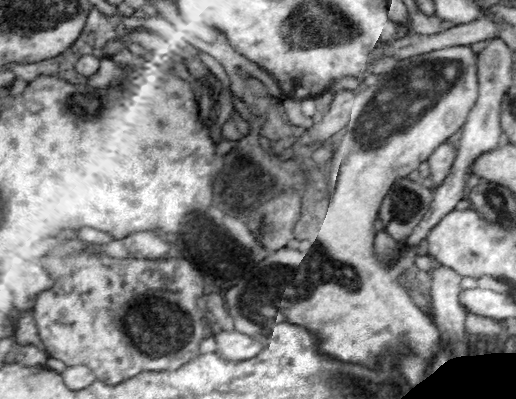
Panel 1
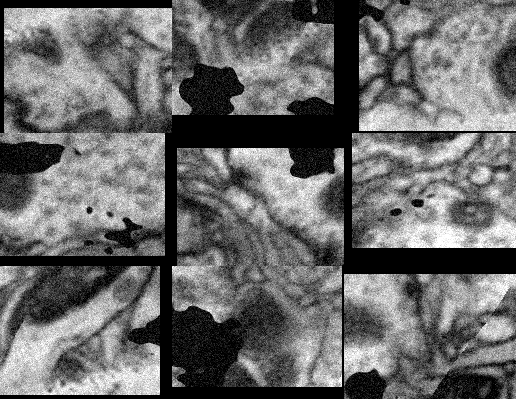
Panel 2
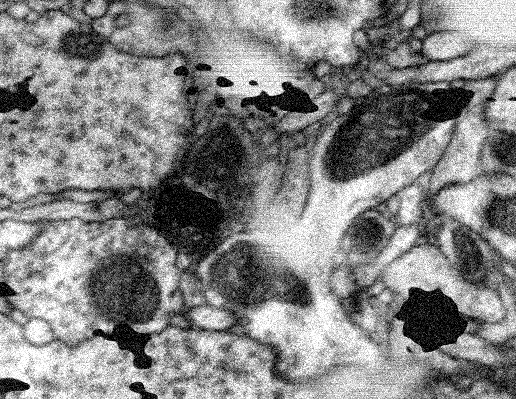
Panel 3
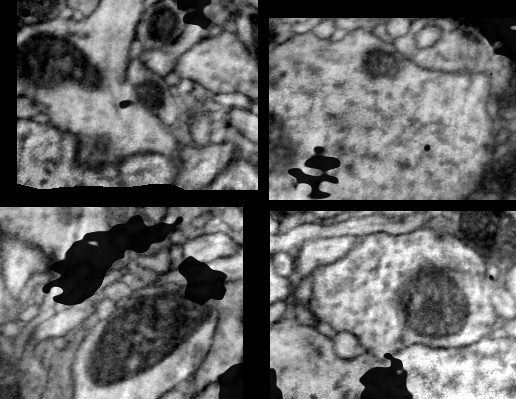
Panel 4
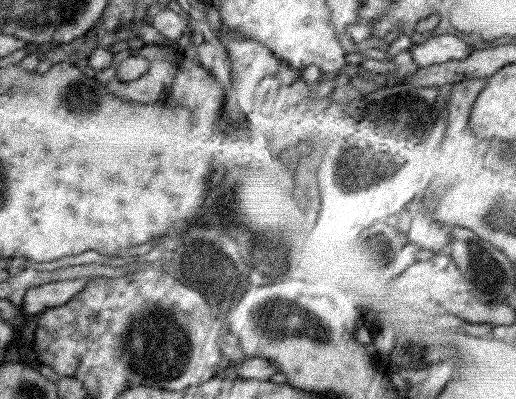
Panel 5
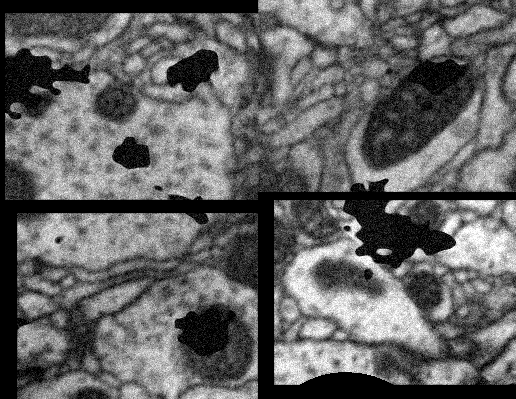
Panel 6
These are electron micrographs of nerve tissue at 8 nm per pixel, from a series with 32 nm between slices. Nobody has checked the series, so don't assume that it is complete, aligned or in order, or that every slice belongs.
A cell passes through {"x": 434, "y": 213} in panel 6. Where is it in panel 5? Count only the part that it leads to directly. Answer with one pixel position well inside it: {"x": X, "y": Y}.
{"x": 377, "y": 246}

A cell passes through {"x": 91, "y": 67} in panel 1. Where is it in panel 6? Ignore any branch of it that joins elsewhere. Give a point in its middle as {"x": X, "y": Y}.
{"x": 136, "y": 64}

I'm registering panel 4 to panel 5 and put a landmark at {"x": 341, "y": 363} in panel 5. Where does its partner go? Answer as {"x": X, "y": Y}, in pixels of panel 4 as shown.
{"x": 107, "y": 103}

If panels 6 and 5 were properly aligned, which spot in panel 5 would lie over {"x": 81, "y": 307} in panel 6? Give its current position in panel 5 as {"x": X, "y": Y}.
{"x": 27, "y": 298}

